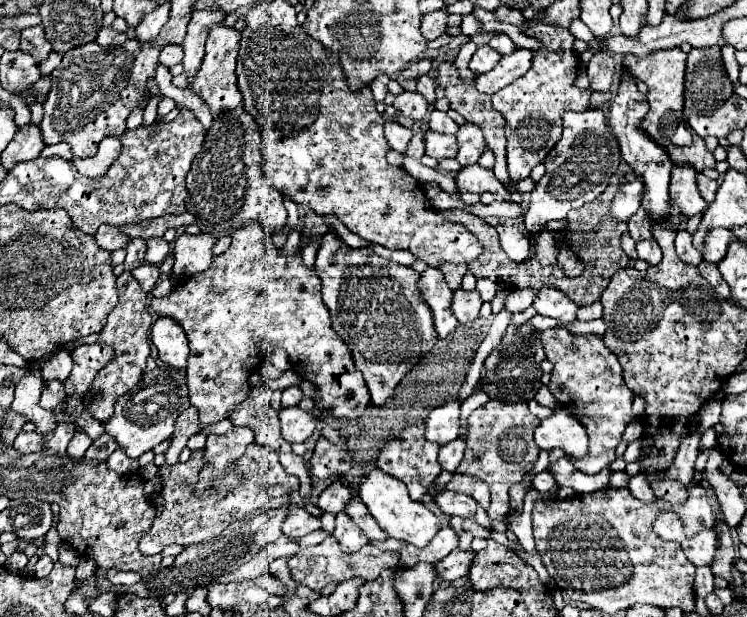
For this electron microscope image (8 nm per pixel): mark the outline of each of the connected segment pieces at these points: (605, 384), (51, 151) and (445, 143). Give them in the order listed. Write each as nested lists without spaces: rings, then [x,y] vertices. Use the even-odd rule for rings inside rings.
[[[549,328],[541,332],[541,340],[545,344],[547,360],[555,366],[549,390],[557,402],[565,404],[565,408],[581,422],[589,436],[587,454],[583,458],[567,458],[577,470],[585,474],[597,474],[615,460],[615,448],[621,442],[625,426],[635,418],[631,410],[635,394],[627,388],[617,356],[603,344],[601,336],[575,336],[565,328]]]
[[[55,144],[55,146],[45,146],[41,156],[61,156],[61,158],[71,160],[73,152],[71,152],[71,148],[67,144]]]
[[[437,132],[425,134],[425,144],[427,144],[427,156],[435,158],[437,162],[445,158],[455,158],[457,156],[457,138],[455,136],[443,136]]]

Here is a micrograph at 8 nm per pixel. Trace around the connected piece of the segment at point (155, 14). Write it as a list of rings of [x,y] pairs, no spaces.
[[[165,2],[157,6],[151,14],[147,14],[143,22],[135,28],[135,38],[139,42],[151,42],[163,28],[163,24],[169,20],[169,10],[171,10],[171,2]]]

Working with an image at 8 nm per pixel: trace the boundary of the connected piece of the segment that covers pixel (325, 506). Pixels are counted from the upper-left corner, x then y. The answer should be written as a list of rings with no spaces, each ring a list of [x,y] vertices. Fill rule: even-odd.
[[[333,482],[329,488],[323,490],[323,494],[319,496],[319,508],[323,512],[341,512],[345,510],[345,502],[351,498],[351,492],[347,486],[343,486],[343,482]]]

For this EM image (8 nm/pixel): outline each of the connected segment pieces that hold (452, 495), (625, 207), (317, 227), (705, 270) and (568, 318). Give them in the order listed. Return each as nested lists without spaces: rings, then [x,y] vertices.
[[[443,490],[435,496],[435,504],[441,508],[447,516],[461,516],[461,518],[473,518],[477,510],[477,502],[467,494],[457,494],[451,490]]]
[[[637,178],[631,184],[623,184],[611,202],[611,214],[619,220],[627,220],[631,214],[637,212],[641,206],[641,194],[643,194],[643,182]]]
[[[309,212],[305,216],[305,224],[303,224],[303,238],[299,242],[297,248],[297,256],[301,254],[301,250],[311,242],[311,240],[321,240],[327,232],[335,232],[335,228],[325,220],[325,216],[317,214],[317,212]]]
[[[701,262],[699,266],[699,272],[701,272],[701,276],[715,288],[715,292],[717,294],[721,294],[723,298],[729,298],[729,286],[725,284],[725,280],[721,278],[721,274],[719,274],[719,270],[717,270],[717,266],[715,264],[709,264],[709,262]]]
[[[543,286],[539,290],[533,306],[539,314],[549,316],[549,318],[557,318],[561,322],[573,322],[575,312],[579,308],[567,294],[563,294],[557,288],[551,288],[551,286]]]

